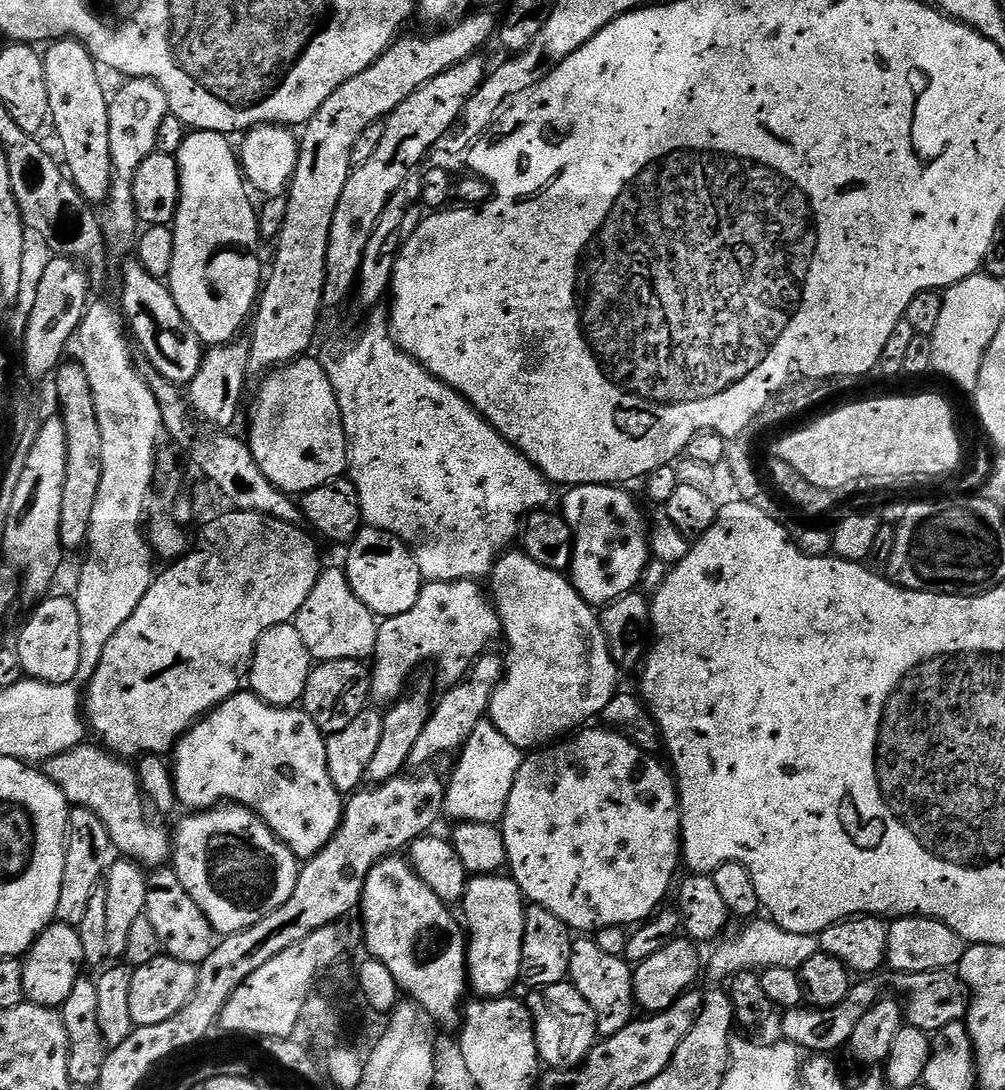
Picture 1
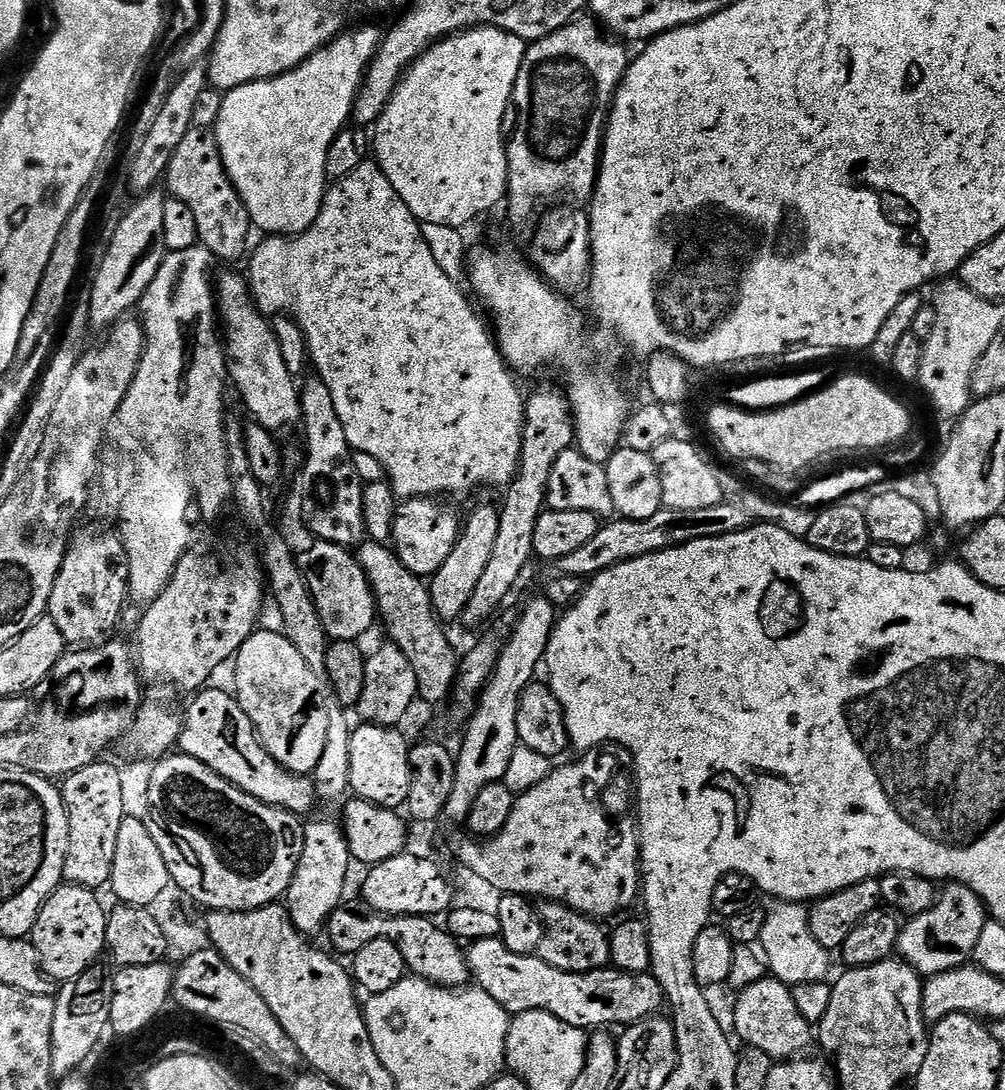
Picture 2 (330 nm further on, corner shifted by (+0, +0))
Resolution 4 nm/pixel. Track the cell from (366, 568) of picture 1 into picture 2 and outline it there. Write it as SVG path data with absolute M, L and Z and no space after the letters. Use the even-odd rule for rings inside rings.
M417 498L403 501L396 510L396 521L390 541L391 547L398 554L402 566L406 566L406 570L410 570L421 578L431 578L436 575L438 570L442 570L442 562L446 562L446 558L450 558L450 550L456 545L456 539L460 537L461 521L459 519L456 521L456 516L450 509L440 509L436 503L437 501L432 498Z

